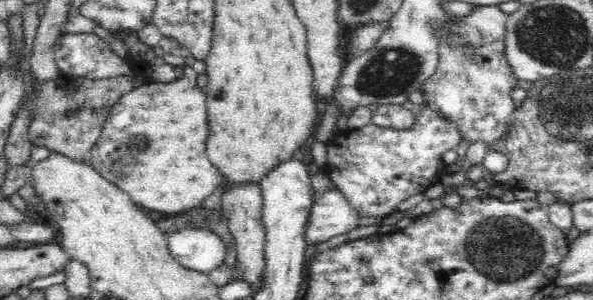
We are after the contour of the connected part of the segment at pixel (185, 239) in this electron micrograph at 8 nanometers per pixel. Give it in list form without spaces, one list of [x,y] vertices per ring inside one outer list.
[[[182,229],[168,235],[168,251],[181,266],[208,274],[225,264],[227,247],[215,232]]]

